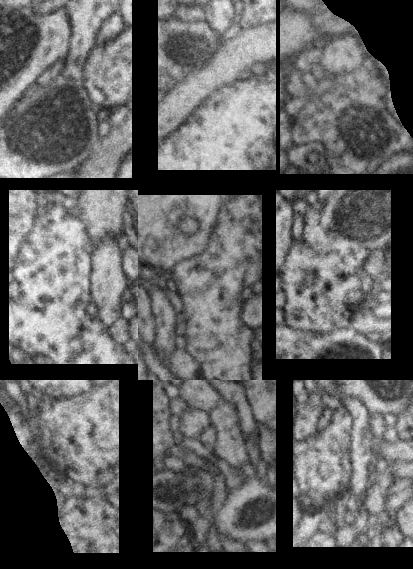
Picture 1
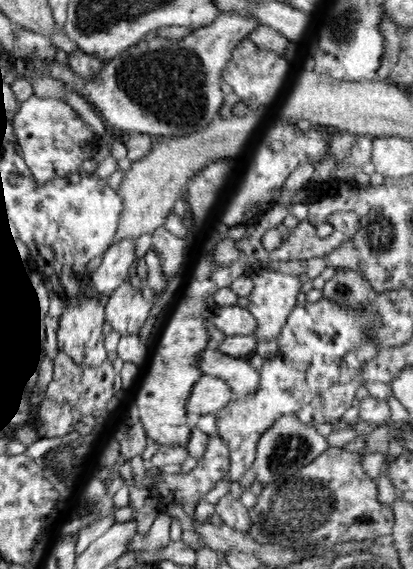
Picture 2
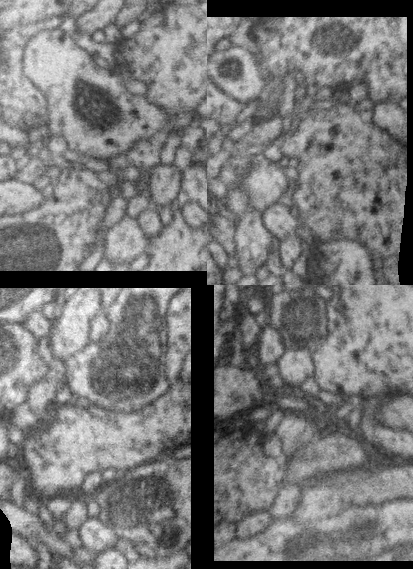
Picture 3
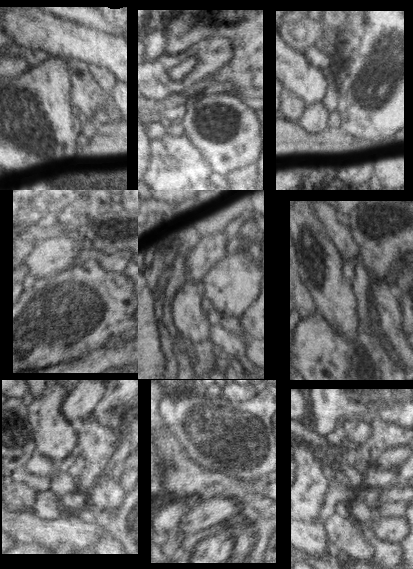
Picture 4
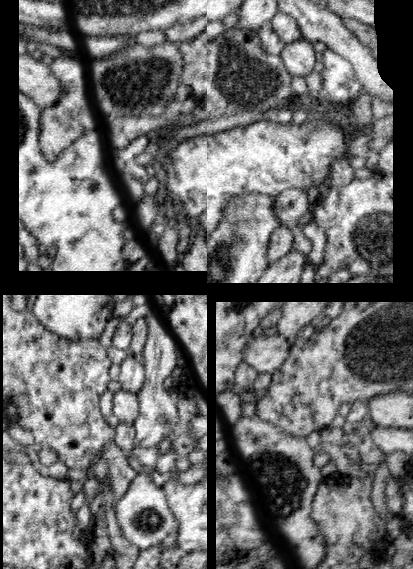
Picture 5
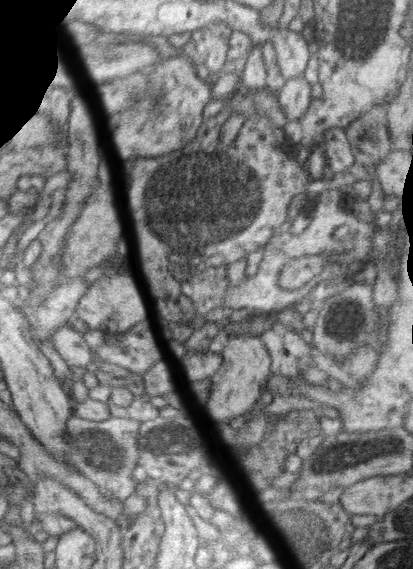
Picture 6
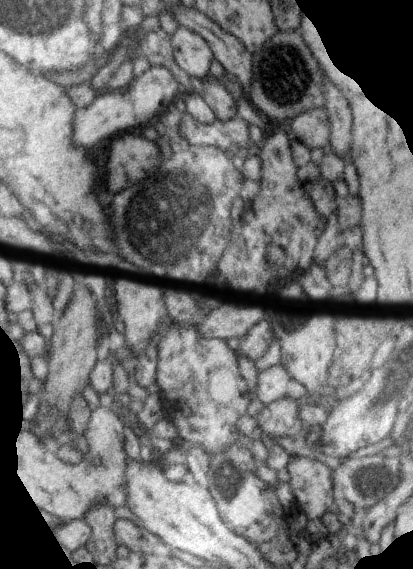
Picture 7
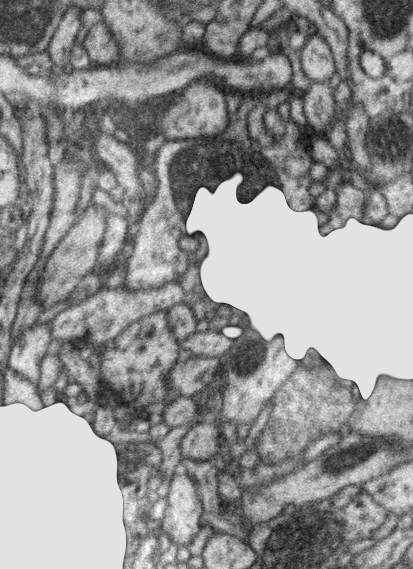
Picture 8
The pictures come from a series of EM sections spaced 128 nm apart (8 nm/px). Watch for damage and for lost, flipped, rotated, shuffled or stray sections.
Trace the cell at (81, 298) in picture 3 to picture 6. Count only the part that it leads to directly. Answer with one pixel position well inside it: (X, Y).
(246, 364)

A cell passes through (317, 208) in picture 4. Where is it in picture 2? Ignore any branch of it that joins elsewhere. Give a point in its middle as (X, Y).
(27, 7)

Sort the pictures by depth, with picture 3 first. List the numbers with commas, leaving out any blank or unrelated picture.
3, 5, 1, 2, 4, 6, 8, 7

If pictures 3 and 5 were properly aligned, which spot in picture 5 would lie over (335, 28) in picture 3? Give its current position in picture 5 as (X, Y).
(44, 537)

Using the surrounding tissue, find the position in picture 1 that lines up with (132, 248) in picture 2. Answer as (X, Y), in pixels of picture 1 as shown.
(112, 279)

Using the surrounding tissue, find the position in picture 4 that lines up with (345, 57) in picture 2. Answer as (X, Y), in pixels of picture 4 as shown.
(371, 113)

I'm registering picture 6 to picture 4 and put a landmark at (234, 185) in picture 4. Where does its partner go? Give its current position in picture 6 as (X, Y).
(352, 391)

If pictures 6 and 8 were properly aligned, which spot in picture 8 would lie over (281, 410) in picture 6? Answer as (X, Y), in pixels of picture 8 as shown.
(312, 388)

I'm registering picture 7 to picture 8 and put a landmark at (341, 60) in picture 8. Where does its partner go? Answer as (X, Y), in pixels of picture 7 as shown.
(203, 33)

